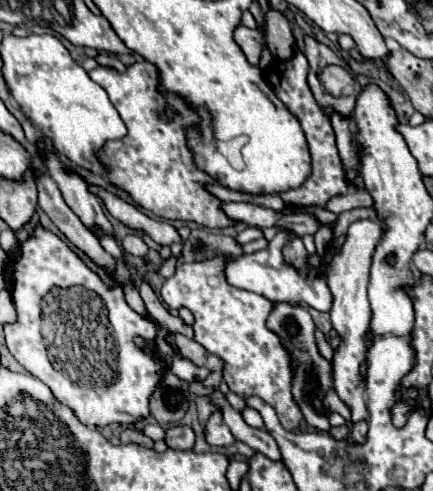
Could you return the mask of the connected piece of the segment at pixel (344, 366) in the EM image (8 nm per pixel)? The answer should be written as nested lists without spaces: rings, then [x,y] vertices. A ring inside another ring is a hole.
[[[356,220],[354,224],[350,224],[348,234],[346,234],[346,242],[342,246],[342,252],[338,256],[334,256],[330,270],[328,270],[328,288],[332,292],[332,308],[330,308],[330,316],[332,316],[332,326],[336,328],[336,332],[340,332],[342,336],[342,344],[340,348],[334,352],[332,358],[332,366],[334,366],[334,390],[340,396],[340,400],[350,408],[351,419],[353,423],[360,420],[368,420],[368,408],[366,408],[365,388],[366,381],[358,368],[360,362],[364,360],[364,332],[370,326],[370,304],[368,304],[368,282],[370,282],[370,266],[372,266],[372,256],[376,246],[380,244],[384,236],[384,224],[378,220]]]

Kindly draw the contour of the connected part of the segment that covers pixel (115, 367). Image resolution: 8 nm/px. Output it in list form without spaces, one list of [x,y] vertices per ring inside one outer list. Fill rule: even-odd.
[[[38,224],[20,244],[18,254],[10,254],[6,272],[12,278],[10,294],[18,314],[16,322],[4,326],[4,338],[10,354],[30,374],[40,378],[52,390],[54,398],[68,406],[88,428],[100,428],[112,422],[130,424],[140,418],[148,418],[148,400],[166,374],[166,362],[148,352],[148,348],[136,344],[136,338],[140,336],[144,338],[146,346],[152,346],[152,340],[156,340],[158,334],[158,326],[148,318],[148,314],[138,314],[128,306],[124,300],[124,288],[120,284],[106,286],[100,276],[90,270],[76,252],[70,250],[64,240],[46,230],[42,224]],[[80,318],[96,318],[96,326],[84,326],[80,332]]]

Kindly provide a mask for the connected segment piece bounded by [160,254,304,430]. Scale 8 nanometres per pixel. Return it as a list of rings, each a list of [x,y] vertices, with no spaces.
[[[220,254],[204,262],[180,264],[174,276],[164,282],[160,296],[170,310],[184,306],[194,314],[194,340],[224,362],[222,380],[228,384],[228,388],[242,398],[262,398],[276,410],[280,424],[286,430],[294,430],[304,416],[292,396],[292,356],[284,348],[280,336],[266,326],[268,314],[274,310],[274,302],[260,294],[230,286],[224,274],[228,262],[228,254]]]

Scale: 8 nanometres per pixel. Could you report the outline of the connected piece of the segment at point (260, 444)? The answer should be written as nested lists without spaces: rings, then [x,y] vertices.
[[[214,392],[212,396],[212,402],[222,410],[224,414],[224,424],[230,428],[230,432],[234,434],[236,440],[248,444],[250,448],[254,448],[256,452],[268,456],[270,460],[274,462],[282,462],[282,456],[280,456],[280,450],[278,450],[278,444],[276,440],[272,440],[272,436],[266,432],[266,430],[256,430],[252,426],[248,426],[244,422],[244,418],[232,410],[232,406],[226,402],[226,398],[220,394],[220,392]]]

